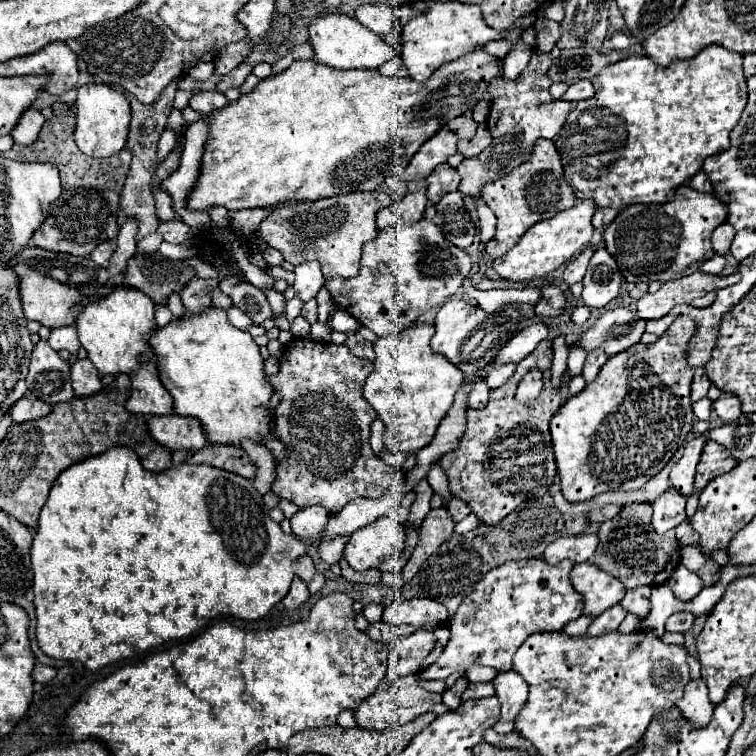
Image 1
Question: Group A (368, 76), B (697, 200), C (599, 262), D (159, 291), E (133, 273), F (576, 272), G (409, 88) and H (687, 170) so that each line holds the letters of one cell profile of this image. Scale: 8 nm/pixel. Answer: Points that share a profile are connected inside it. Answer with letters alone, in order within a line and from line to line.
A G
B
C
D E
F
H

